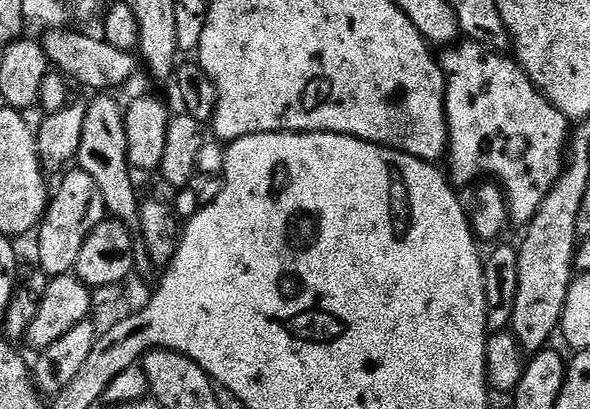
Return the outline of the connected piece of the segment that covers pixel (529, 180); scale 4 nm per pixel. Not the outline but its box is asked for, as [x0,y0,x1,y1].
[440,39,572,226]

